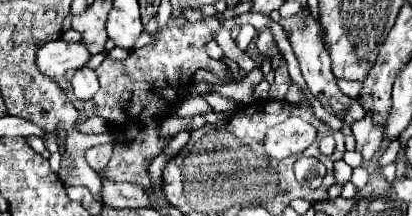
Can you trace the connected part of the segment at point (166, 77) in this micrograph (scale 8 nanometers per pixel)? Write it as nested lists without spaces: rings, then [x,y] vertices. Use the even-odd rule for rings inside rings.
[[[179,18],[179,20],[169,22],[169,24],[159,32],[155,44],[149,44],[149,46],[145,46],[145,48],[139,48],[139,50],[133,50],[125,62],[117,62],[117,60],[105,56],[105,60],[99,64],[97,76],[99,76],[101,88],[99,88],[99,92],[97,92],[91,100],[85,102],[85,113],[87,116],[101,116],[101,118],[105,118],[107,124],[115,126],[115,130],[119,130],[119,132],[123,134],[121,144],[115,146],[113,158],[111,158],[111,162],[107,164],[107,168],[103,170],[103,174],[105,174],[107,178],[119,180],[119,182],[139,184],[139,186],[151,190],[151,180],[149,180],[149,176],[147,176],[147,166],[149,166],[149,162],[151,162],[157,154],[163,152],[165,144],[169,142],[169,138],[163,140],[163,138],[159,136],[159,132],[157,132],[159,120],[165,118],[165,116],[169,116],[169,114],[173,114],[173,110],[185,100],[189,88],[193,86],[193,72],[198,69],[210,70],[211,74],[219,75],[220,80],[227,80],[227,76],[233,80],[233,76],[231,76],[233,72],[229,70],[229,66],[227,66],[227,64],[225,64],[225,68],[219,66],[219,64],[223,64],[223,62],[213,60],[213,58],[207,56],[207,52],[205,52],[205,44],[213,40],[213,32],[221,30],[221,26],[223,26],[223,24],[221,24],[219,20],[215,20],[215,18],[205,18],[203,22],[189,22],[189,20],[185,20],[185,18]]]

